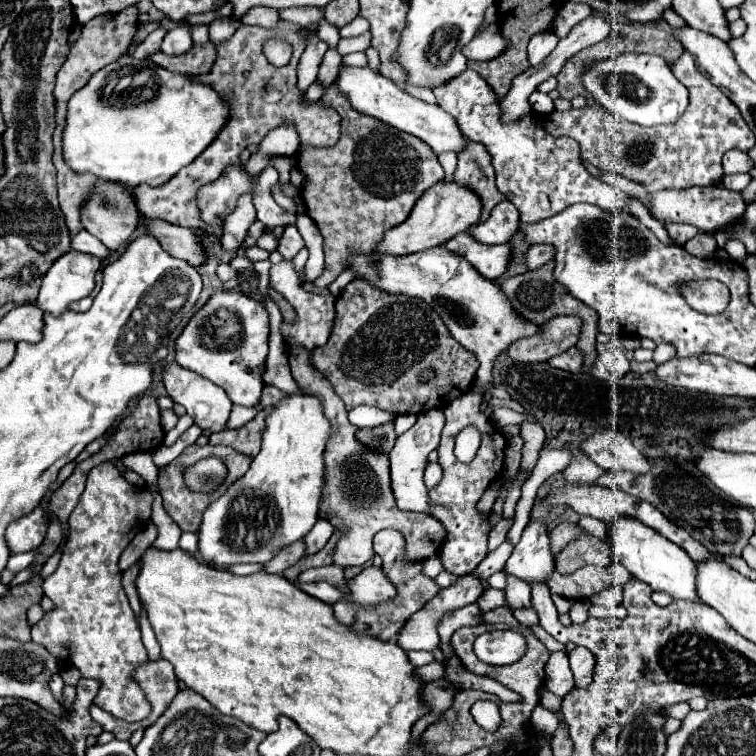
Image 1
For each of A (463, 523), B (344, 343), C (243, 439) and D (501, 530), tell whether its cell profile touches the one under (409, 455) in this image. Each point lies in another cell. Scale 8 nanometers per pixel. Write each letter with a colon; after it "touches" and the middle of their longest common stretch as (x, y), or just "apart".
A: touches (442, 428)
B: touches (430, 409)
C: apart
D: apart

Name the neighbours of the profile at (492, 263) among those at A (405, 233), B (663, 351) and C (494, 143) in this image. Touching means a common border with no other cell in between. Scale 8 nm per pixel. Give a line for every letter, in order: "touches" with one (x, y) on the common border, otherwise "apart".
A: touches (451, 237)
B: apart
C: apart

